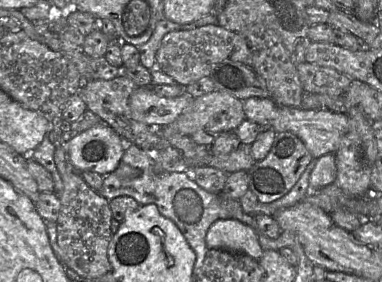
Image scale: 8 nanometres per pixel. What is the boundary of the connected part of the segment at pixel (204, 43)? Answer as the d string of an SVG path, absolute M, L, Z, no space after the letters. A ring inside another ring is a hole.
M203 25L190 30L167 33L156 53L156 69L170 76L181 86L187 86L210 75L214 65L231 60L251 66L251 52L241 34L219 25Z

